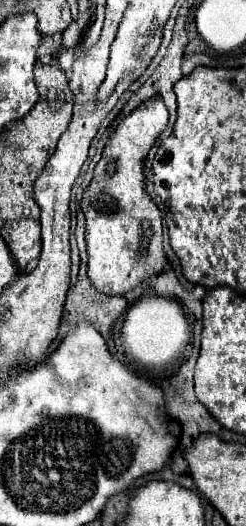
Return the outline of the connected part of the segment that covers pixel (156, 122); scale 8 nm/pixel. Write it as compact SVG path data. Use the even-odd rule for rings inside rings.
M162 98L142 102L106 140L94 178L82 196L86 216L88 244L88 278L102 294L126 294L142 284L148 276L162 272L166 256L162 252L162 216L146 192L142 162L164 130L168 110Z

